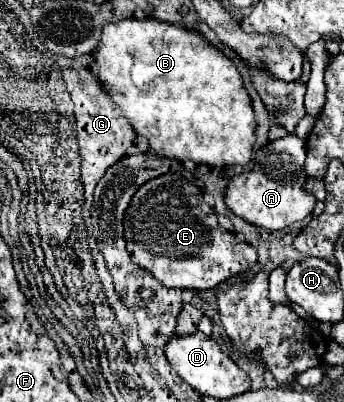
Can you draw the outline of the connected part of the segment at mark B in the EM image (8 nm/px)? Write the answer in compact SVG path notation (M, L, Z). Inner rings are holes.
M130 18L130 20L122 20L120 24L106 24L104 30L102 30L100 42L94 50L94 62L98 66L98 80L104 86L104 90L110 94L110 98L120 108L120 112L130 120L134 132L148 138L148 148L154 150L156 154L170 158L170 160L180 160L180 162L192 160L194 164L206 164L206 166L236 166L236 164L246 166L250 162L252 146L256 142L256 136L254 136L256 120L254 120L254 114L252 114L248 92L242 84L242 78L240 78L234 62L228 56L224 56L220 50L216 50L212 44L208 44L198 32L190 32L186 28L172 26L168 22L160 22L160 20L154 20L154 18L144 18L144 20Z

